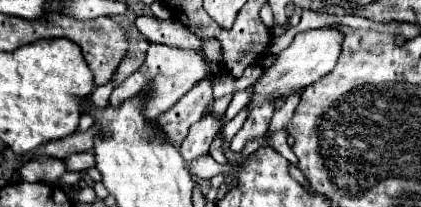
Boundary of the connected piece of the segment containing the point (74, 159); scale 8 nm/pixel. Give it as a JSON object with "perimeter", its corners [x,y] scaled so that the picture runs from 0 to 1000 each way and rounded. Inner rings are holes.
{"perimeter":[[[173,739],[150,768],[159,826],[202,826],[202,816],[221,807],[221,778],[226,768],[216,758],[216,739]]]}

